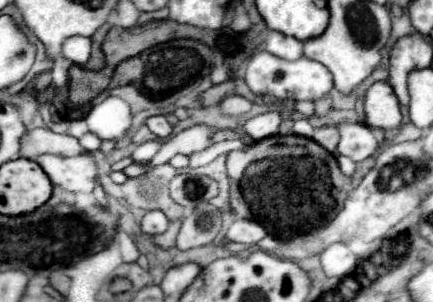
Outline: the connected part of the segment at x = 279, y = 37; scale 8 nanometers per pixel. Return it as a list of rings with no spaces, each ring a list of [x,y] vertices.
[[[270,30],[266,36],[266,50],[284,60],[296,60],[298,56],[302,56],[302,48],[304,44],[300,40],[292,36],[284,36],[282,32]]]

